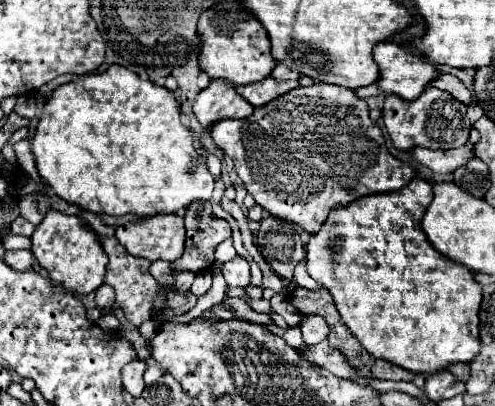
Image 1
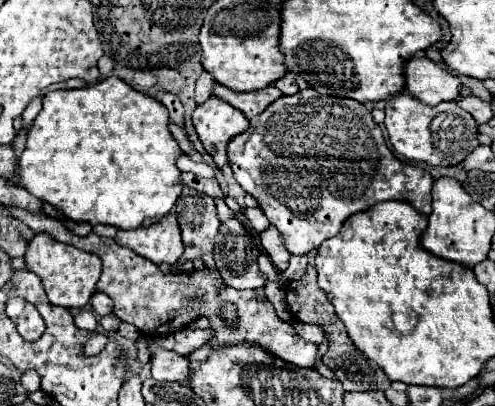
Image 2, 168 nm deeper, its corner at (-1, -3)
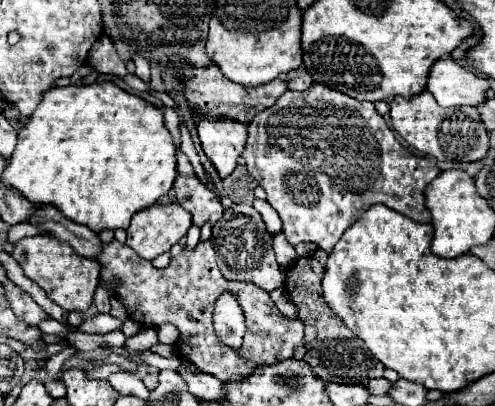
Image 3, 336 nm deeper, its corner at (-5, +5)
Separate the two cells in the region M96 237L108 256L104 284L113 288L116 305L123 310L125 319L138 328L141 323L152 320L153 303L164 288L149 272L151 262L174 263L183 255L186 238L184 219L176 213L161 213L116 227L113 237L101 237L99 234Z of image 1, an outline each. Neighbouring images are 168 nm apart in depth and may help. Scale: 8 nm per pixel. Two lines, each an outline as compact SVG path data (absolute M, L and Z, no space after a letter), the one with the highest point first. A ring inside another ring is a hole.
M161 213L147 218L139 218L134 222L115 228L116 239L124 245L130 255L155 262L162 260L168 263L176 262L184 252L186 229L184 219L176 213Z
M96 234L96 237L101 247L103 247L103 252L108 256L104 284L110 285L110 287L113 288L116 305L123 310L125 319L138 328L141 323L152 320L153 303L155 303L155 298L159 295L159 291L164 287L159 285L157 280L151 275L151 272L149 272L151 261L130 255L124 245L121 245L119 240L116 239L116 236L101 237L101 235Z

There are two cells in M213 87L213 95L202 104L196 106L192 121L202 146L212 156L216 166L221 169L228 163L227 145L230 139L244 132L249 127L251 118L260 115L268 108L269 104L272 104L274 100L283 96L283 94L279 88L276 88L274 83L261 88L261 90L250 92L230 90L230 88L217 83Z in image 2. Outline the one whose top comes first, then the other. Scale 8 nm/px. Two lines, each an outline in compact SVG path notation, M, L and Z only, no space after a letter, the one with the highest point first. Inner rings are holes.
M217 83L213 87L212 94L214 96L225 100L225 103L232 105L237 111L243 112L250 120L264 112L274 100L283 96L282 91L276 88L274 83L261 88L261 90L250 92L230 90L230 88Z
M214 95L196 106L192 121L202 146L220 169L228 163L228 142L250 124L243 112Z

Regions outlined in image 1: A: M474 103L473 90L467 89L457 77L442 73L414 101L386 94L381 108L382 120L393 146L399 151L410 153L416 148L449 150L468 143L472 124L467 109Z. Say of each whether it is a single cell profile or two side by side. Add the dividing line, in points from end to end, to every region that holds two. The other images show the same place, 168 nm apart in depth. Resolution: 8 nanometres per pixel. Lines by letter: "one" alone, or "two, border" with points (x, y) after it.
A: two, border (431, 86), (445, 90), (467, 107)

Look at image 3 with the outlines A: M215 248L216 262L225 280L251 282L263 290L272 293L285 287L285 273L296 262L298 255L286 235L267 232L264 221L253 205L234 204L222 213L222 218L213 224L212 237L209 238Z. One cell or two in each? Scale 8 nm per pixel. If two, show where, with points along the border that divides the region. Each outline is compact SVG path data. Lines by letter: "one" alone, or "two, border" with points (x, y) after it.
A: two, border (273, 235), (272, 248), (276, 261), (285, 270)

